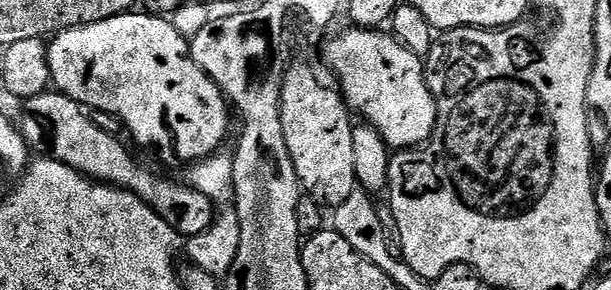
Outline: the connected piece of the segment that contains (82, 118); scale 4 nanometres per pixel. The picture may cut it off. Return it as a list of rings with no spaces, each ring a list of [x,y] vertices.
[[[46,92],[34,98],[24,99],[21,110],[21,122],[19,118],[19,129],[26,142],[34,151],[41,150],[46,146],[48,153],[56,158],[58,162],[65,162],[68,166],[75,168],[81,174],[87,174],[90,178],[99,182],[108,182],[110,186],[118,186],[124,190],[131,190],[140,196],[147,205],[155,208],[175,229],[178,235],[193,238],[196,234],[204,235],[215,221],[215,203],[199,192],[191,185],[172,182],[169,178],[160,178],[157,174],[152,174],[145,166],[140,166],[133,159],[133,154],[120,141],[116,134],[108,134],[95,124],[92,113],[86,112],[73,98],[60,92]]]

